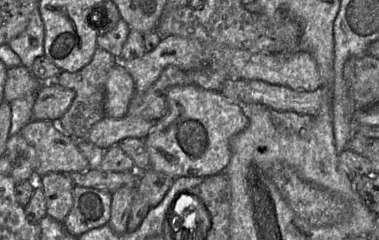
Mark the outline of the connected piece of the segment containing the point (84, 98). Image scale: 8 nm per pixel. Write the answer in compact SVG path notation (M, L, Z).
M97 47L91 61L77 72L61 71L53 81L48 83L55 83L60 86L72 89L75 92L75 97L72 100L69 108L58 120L57 124L59 128L68 136L75 140L85 140L91 127L105 117L104 113L104 98L105 98L105 84L107 81L109 71L117 64L117 58L110 52Z

